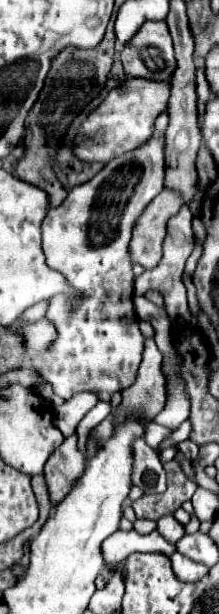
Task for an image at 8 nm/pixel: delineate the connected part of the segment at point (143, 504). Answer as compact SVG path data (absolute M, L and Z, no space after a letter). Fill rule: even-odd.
M177 460L163 462L163 468L167 472L167 490L163 494L141 496L139 500L131 502L131 508L135 510L137 518L159 520L161 516L173 514L183 502L191 500L193 492L197 490L197 484L187 478Z

